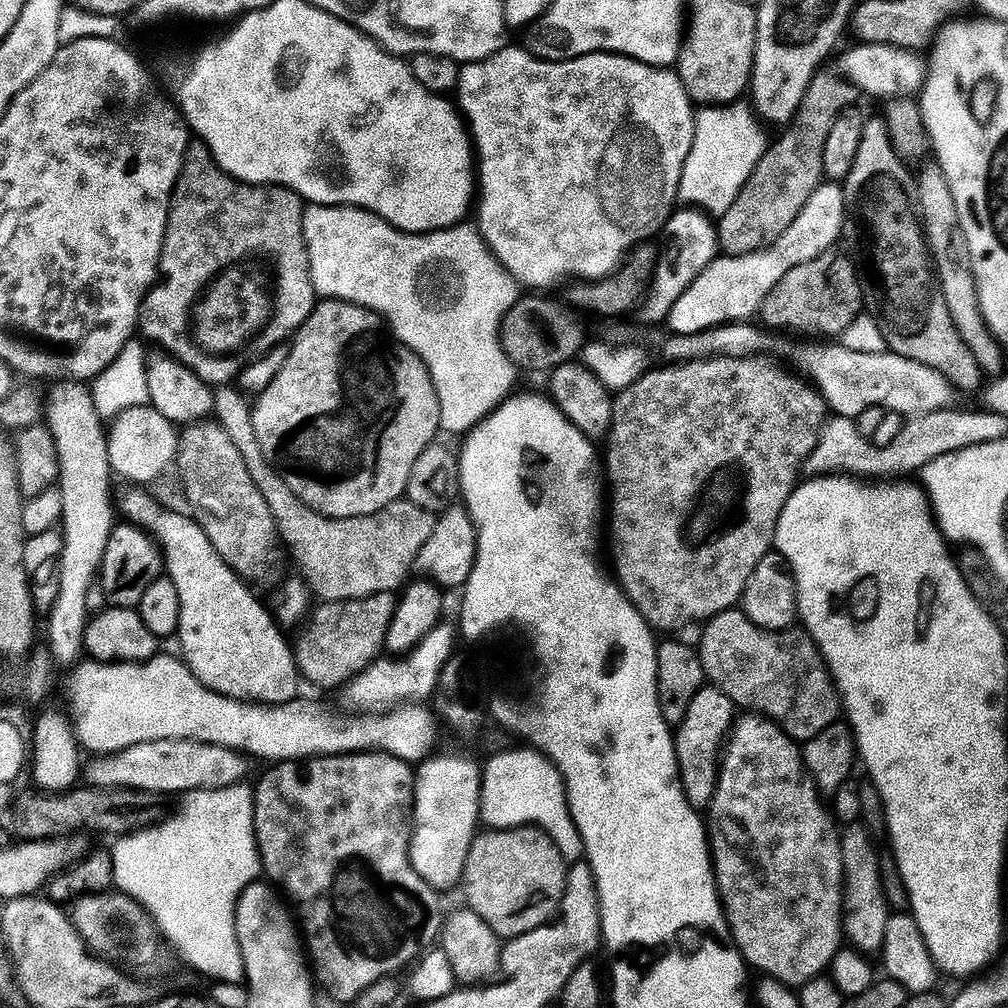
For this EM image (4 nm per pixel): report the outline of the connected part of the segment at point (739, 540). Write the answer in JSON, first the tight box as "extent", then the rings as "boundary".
{"extent":[602,354,826,633],"boundary":[[[713,354],[700,359],[668,362],[665,368],[652,366],[637,380],[630,382],[630,386],[619,389],[612,397],[612,425],[606,437],[608,449],[602,452],[602,468],[606,473],[606,504],[612,507],[608,524],[606,520],[606,540],[612,543],[610,568],[628,601],[636,607],[638,614],[642,614],[648,627],[657,633],[679,633],[676,631],[687,624],[699,625],[722,610],[739,605],[754,566],[758,566],[760,559],[773,547],[782,506],[796,487],[796,475],[801,475],[804,459],[814,450],[826,423],[826,405],[819,391],[807,379],[799,375],[791,376],[786,369],[771,364],[766,357],[764,354]]]}

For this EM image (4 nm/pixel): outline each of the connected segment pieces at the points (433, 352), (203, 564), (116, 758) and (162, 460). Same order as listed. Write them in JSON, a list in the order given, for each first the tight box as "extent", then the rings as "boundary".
[{"extent":[302,203,522,433],"boundary":[[[309,203],[304,210],[302,230],[317,297],[348,300],[377,312],[384,317],[393,336],[422,358],[438,394],[441,433],[467,433],[515,389],[512,387],[518,368],[500,344],[500,323],[521,297],[522,288],[488,249],[475,223],[461,222],[437,232],[404,232],[351,204]]]},{"extent":[118,486,298,704],"boundary":[[[140,486],[129,487],[124,497],[119,497],[118,512],[125,521],[143,528],[160,545],[162,568],[168,579],[174,582],[174,590],[180,595],[178,626],[174,633],[180,639],[180,652],[185,664],[210,690],[223,696],[232,696],[235,700],[247,700],[258,704],[284,704],[287,700],[297,699],[296,680],[298,669],[293,645],[280,631],[281,625],[275,615],[251,592],[245,579],[234,571],[218,554],[206,531],[191,515],[171,512],[160,508],[160,504]]]},{"extent":[82,738,244,794],"boundary":[[[162,738],[126,746],[120,752],[96,754],[83,765],[82,776],[93,788],[137,788],[143,792],[183,794],[199,788],[228,788],[241,783],[244,760],[235,748],[186,738]]]},{"extent":[107,404,179,484],"boundary":[[[136,404],[116,413],[107,432],[107,460],[116,475],[128,478],[134,484],[147,484],[172,468],[178,452],[179,431],[172,421],[147,404]]]}]

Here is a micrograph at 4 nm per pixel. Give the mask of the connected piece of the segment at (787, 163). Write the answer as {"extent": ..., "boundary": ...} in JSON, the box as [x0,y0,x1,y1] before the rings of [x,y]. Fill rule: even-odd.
{"extent":[717,68,862,256],"boundary":[[[827,68],[819,69],[807,84],[806,93],[803,94],[799,110],[793,116],[792,123],[787,125],[773,143],[765,147],[762,158],[755,164],[755,170],[750,178],[742,186],[742,190],[735,196],[734,202],[717,219],[719,249],[727,256],[741,256],[742,254],[756,252],[762,247],[768,247],[774,243],[790,222],[797,217],[802,206],[810,198],[810,194],[817,189],[823,181],[822,170],[823,143],[830,134],[830,127],[834,126],[834,119],[841,110],[853,107],[861,99],[862,93],[859,88],[853,86],[839,73]]]}

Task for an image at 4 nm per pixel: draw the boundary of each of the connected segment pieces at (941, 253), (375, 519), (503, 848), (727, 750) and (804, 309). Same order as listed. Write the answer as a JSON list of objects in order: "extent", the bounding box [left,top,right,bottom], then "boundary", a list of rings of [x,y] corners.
[{"extent":[916,164,1006,373],"boundary":[[[937,164],[924,167],[916,177],[924,237],[928,243],[928,250],[932,253],[936,281],[939,282],[944,295],[946,310],[950,310],[950,318],[958,334],[962,334],[962,342],[970,346],[970,354],[974,354],[981,373],[1003,373],[1006,352],[997,344],[980,313],[970,250],[966,246],[966,234],[962,234],[962,222],[958,222],[958,210],[953,195],[950,194],[949,183],[946,182],[945,175]]]},{"extent":[211,387,433,601],"boundary":[[[217,387],[212,394],[211,415],[242,454],[247,473],[254,478],[276,520],[279,539],[292,547],[292,556],[300,567],[299,575],[315,595],[316,592],[320,595],[321,601],[360,599],[382,591],[391,592],[409,579],[408,571],[413,571],[422,542],[430,538],[433,513],[419,508],[413,500],[401,498],[366,516],[324,516],[309,504],[303,504],[266,462],[266,454],[262,454],[262,446],[258,446],[254,434],[252,404],[239,387]]]},{"extent":[462,826,566,938],"boundary":[[[521,826],[518,828],[502,828],[499,830],[484,830],[477,835],[470,846],[470,854],[466,854],[466,866],[464,867],[464,879],[462,881],[462,889],[464,888],[464,896],[467,907],[471,908],[474,914],[478,914],[478,918],[482,918],[482,922],[486,922],[486,926],[490,926],[490,930],[494,930],[494,934],[498,934],[502,938],[511,938],[513,936],[521,936],[530,930],[534,930],[538,926],[548,923],[557,915],[560,906],[560,893],[564,890],[564,878],[566,875],[566,861],[564,855],[558,850],[556,843],[549,838],[544,831],[535,826]]]},{"extent":[706,714,844,986],"boundary":[[[744,714],[735,721],[720,758],[720,773],[716,779],[716,789],[706,809],[706,835],[712,858],[712,870],[716,873],[716,893],[724,906],[724,917],[728,923],[728,932],[732,943],[744,957],[749,969],[757,968],[765,977],[777,980],[789,986],[799,986],[810,978],[821,975],[842,946],[842,925],[844,922],[844,867],[842,866],[841,829],[832,815],[829,805],[822,801],[822,793],[816,789],[800,756],[801,745],[791,740],[773,720],[765,716]]]},{"extent":[758,246,862,338],"boundary":[[[833,246],[822,254],[786,270],[760,304],[758,320],[765,329],[785,328],[788,332],[817,332],[820,338],[836,338],[856,320],[862,304],[862,276],[847,251]]]}]

